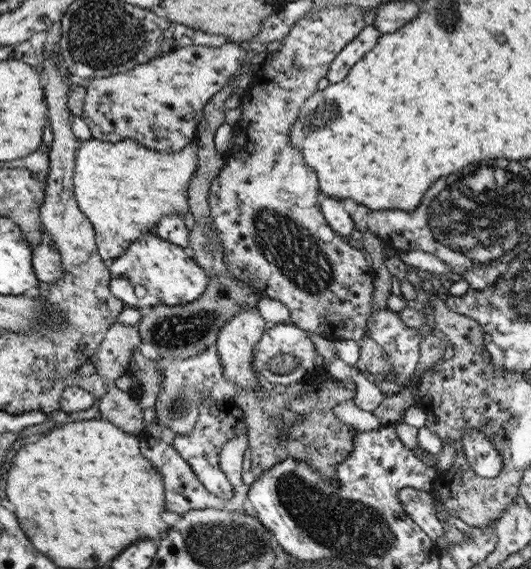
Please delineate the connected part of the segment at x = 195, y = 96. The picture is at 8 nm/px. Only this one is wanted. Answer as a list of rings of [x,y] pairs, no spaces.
[[[236,42],[223,44],[220,48],[209,46],[185,46],[165,56],[140,64],[131,70],[90,79],[86,87],[83,120],[87,122],[93,138],[116,143],[121,140],[135,140],[151,150],[173,154],[181,152],[195,138],[195,132],[203,121],[203,108],[225,85],[230,76],[238,73],[245,60],[246,50]]]

